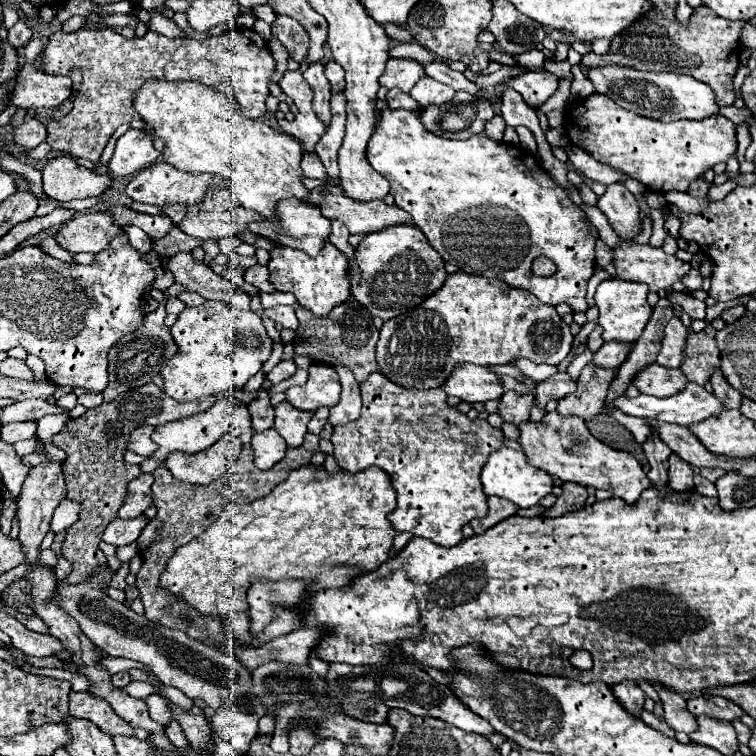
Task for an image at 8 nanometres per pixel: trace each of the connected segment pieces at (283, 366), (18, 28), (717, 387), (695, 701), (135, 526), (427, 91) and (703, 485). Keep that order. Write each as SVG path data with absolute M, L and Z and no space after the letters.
M280 361L280 363L268 373L268 381L270 381L272 385L278 385L278 383L282 383L284 379L292 377L294 371L296 371L294 361Z
M18 21L14 27L8 29L8 35L10 35L10 43L14 47L22 47L22 45L26 45L30 41L32 31L30 31L30 27L24 21Z
M716 371L710 379L712 383L712 389L714 389L714 395L720 399L720 403L726 407L726 409L740 409L742 405L742 395L730 387L722 375L722 371Z
M692 695L688 699L686 707L696 717L698 715L710 715L710 717L734 721L734 719L738 719L738 717L744 715L744 711L740 707L732 705L732 701L720 699L720 697L706 697L706 695Z
M140 517L140 519L130 519L130 521L124 521L124 519L114 519L106 531L104 531L104 541L106 543L112 543L116 547L122 547L122 545L130 545L134 543L142 529L146 527L146 517Z
M422 77L410 91L410 95L420 103L420 107L428 107L428 105L442 105L448 99L452 99L454 89L432 79L432 77Z
M696 474L694 476L694 489L700 493L700 495L704 495L704 497L716 497L716 487L710 483L710 481L706 481L706 479L702 479L700 474Z

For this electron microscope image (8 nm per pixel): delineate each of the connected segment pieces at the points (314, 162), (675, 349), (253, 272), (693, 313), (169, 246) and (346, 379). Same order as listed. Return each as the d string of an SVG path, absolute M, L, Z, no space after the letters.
M304 151L304 159L302 159L302 171L306 177L310 179L320 179L326 181L326 171L324 165L320 163L320 159L316 155L312 155L310 151Z
M678 317L670 319L670 323L664 329L664 341L662 341L662 351L656 359L663 367L670 369L680 369L682 363L682 351L686 347L686 327Z
M254 265L244 271L244 281L254 285L262 293L274 293L272 283L268 283L268 267L264 265Z
M672 291L667 297L672 304L680 305L692 319L704 319L706 317L706 303L704 301L698 301L694 297L688 297L688 295L676 291Z
M172 227L164 239L154 241L154 251L162 257L172 257L182 251L192 251L198 245L202 245L202 239L190 237L190 235L182 233L178 227Z
M338 367L336 371L338 371L338 375L340 375L342 395L340 395L340 403L330 409L328 423L330 423L332 427L336 427L336 425L346 425L346 423L358 419L358 417L360 417L360 407L362 407L360 387L358 387L354 375L350 373L350 369Z

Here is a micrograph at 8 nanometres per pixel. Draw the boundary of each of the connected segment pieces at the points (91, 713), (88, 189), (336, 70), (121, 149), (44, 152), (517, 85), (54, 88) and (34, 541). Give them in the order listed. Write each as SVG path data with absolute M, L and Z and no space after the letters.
M70 693L70 713L80 719L88 719L96 723L104 733L108 735L126 735L126 737L136 737L136 739L148 739L146 731L134 729L124 719L120 719L108 703L102 699L96 699L94 695L88 693Z
M60 155L50 159L42 169L44 193L56 201L100 197L112 187L108 173L98 175L92 169L80 167L72 157Z
M334 59L324 65L324 75L332 85L332 93L340 93L344 89L344 69Z
M140 129L126 131L118 143L116 151L108 163L110 171L118 177L128 177L138 173L140 169L156 163L160 153L152 145L152 137Z
M42 142L35 148L29 149L26 151L26 154L29 158L35 161L46 161L51 152L51 146L47 142Z
M528 71L528 73L522 73L522 75L516 75L516 77L510 77L506 81L502 81L500 85L494 87L494 95L498 99L502 99L502 93L506 89L514 89L518 91L524 101L536 109L540 107L548 97L552 97L558 89L558 77L552 75L552 73L546 73L546 71Z
M32 39L26 49L24 57L26 63L18 73L18 83L12 95L12 105L20 109L38 109L38 107L58 107L64 103L72 91L70 77L54 77L36 69L34 63L44 50L44 43L40 39Z
M46 461L38 467L32 469L32 475L28 475L28 479L24 481L22 493L18 497L18 519L20 519L20 535L18 541L24 547L26 553L26 561L34 563L38 553L40 553L40 543L44 539L44 535L50 529L50 521L52 521L52 513L58 507L58 503L66 497L66 485L64 485L64 477L62 477L62 465L58 461Z

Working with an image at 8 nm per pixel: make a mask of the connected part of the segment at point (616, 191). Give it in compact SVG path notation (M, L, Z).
M620 183L606 187L606 193L598 199L598 209L606 215L610 227L626 241L632 241L642 231L642 217L636 197Z

